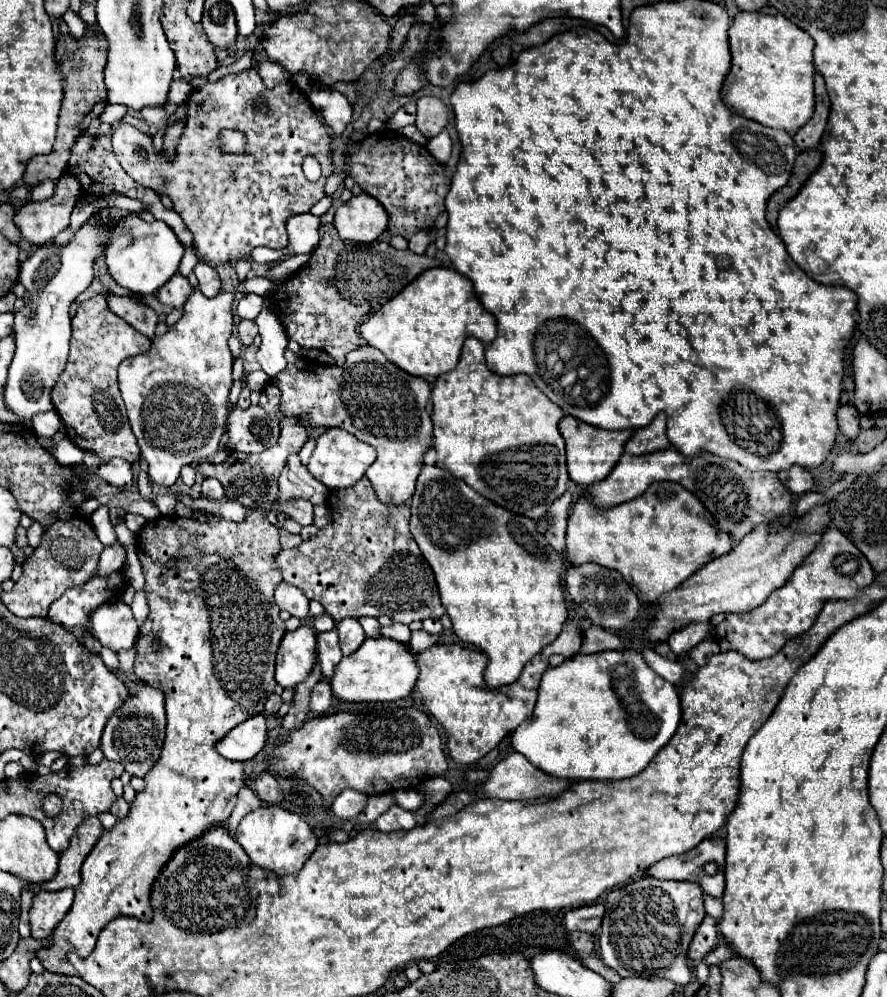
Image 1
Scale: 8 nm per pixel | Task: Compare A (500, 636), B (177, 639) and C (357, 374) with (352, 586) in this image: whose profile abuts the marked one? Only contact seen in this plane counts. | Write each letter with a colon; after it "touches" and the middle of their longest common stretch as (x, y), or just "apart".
A: touches (424, 558)
B: touches (276, 566)
C: touches (377, 494)

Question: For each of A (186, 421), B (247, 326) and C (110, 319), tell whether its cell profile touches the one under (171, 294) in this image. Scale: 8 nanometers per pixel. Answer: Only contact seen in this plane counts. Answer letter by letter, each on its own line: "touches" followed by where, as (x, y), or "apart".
A: touches (187, 298)
B: apart
C: apart

